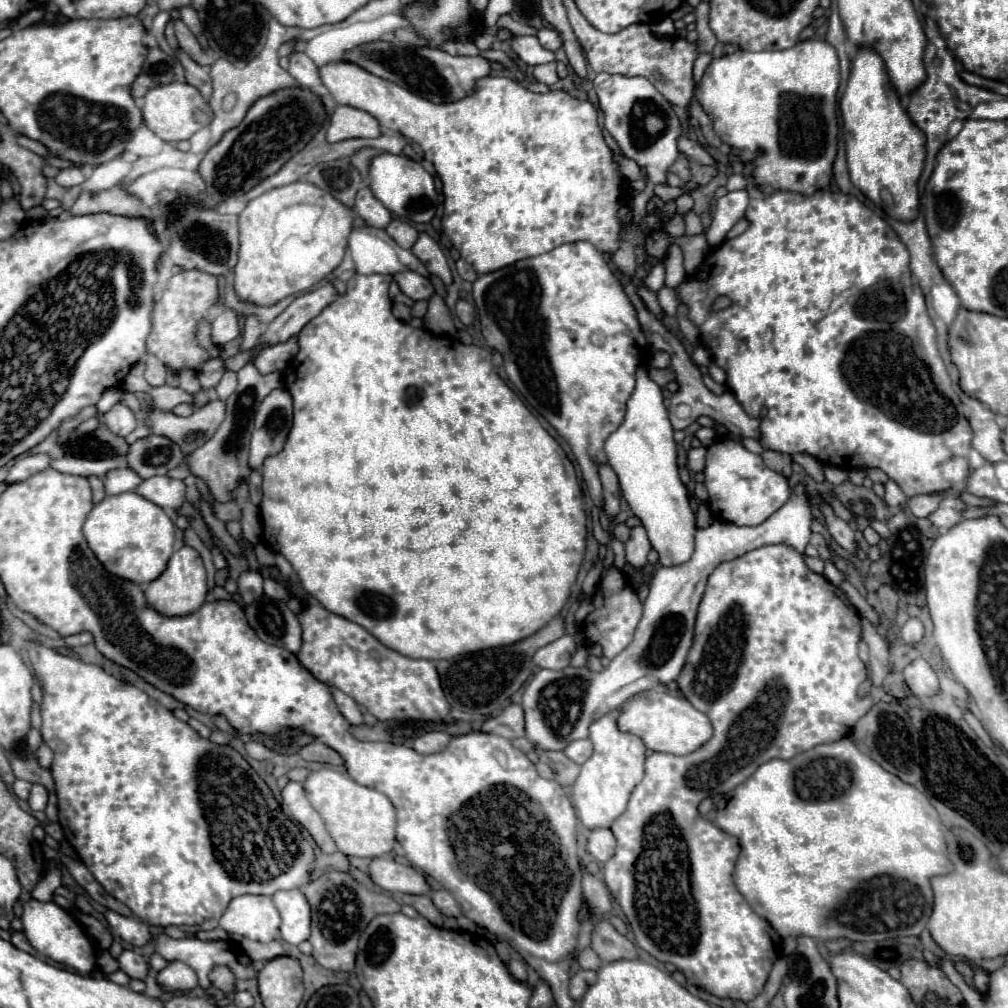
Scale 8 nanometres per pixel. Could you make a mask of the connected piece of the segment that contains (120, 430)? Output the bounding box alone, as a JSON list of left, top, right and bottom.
[103,403,137,437]

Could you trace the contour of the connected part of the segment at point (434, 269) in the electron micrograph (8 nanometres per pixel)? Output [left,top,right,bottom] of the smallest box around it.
[411,233,451,285]

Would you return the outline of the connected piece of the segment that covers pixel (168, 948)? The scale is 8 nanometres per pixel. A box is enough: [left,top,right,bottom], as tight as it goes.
[157,935,255,989]

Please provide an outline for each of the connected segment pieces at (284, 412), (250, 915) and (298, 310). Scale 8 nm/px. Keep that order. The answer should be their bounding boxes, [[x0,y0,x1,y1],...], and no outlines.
[[249,389,293,469],[219,895,281,943],[259,283,337,345]]

